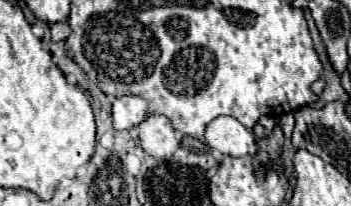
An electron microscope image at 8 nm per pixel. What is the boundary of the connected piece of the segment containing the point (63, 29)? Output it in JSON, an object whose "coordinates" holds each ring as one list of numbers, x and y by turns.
{"coordinates":[[62,21,51,25,51,39,53,41,64,41,71,34,72,30,67,22]]}

